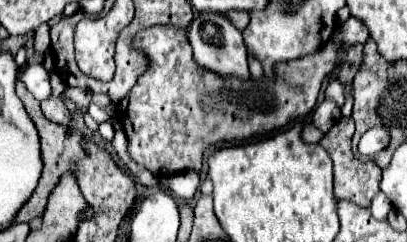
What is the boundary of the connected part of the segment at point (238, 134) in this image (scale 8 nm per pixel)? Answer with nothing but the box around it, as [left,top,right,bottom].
[117,18,369,178]

